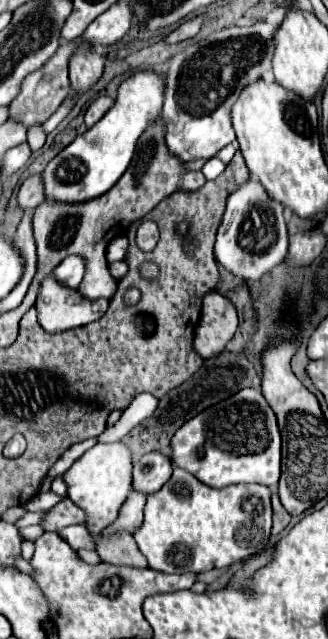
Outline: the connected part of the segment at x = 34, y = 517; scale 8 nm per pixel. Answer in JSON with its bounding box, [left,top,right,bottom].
[16,511,46,529]

